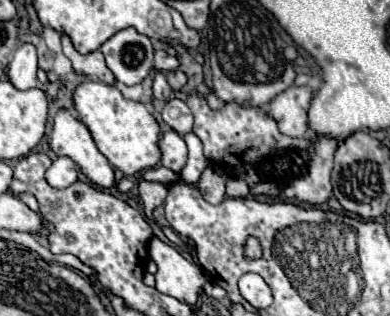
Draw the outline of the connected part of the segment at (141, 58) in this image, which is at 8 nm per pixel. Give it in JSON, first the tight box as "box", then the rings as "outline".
{"box":[101,27,153,85],"outline":[[[127,27],[101,45],[107,67],[125,85],[141,83],[153,67],[153,45],[147,35]]]}

